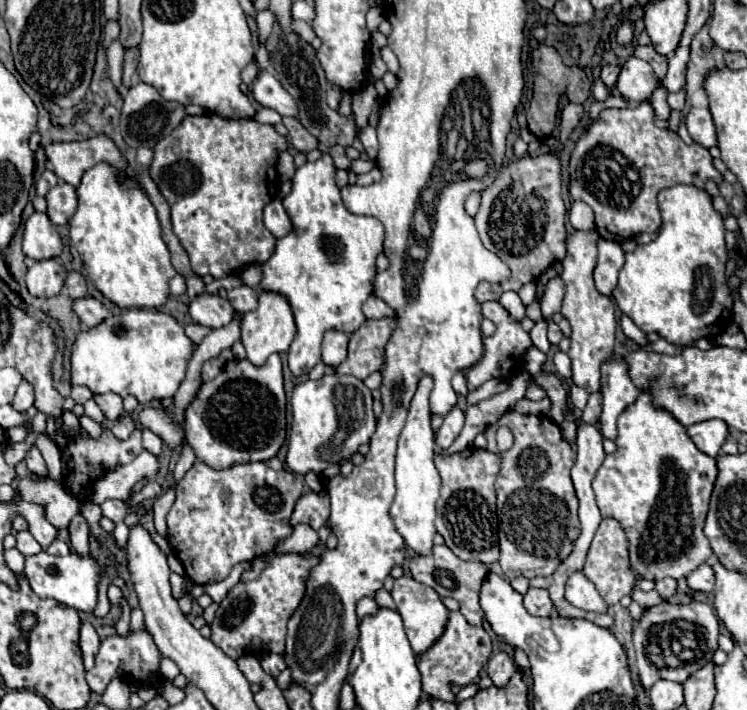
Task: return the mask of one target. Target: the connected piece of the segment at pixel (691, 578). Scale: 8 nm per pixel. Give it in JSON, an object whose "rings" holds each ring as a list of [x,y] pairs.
{"rings":[[[701,564],[687,576],[687,584],[693,592],[711,592],[715,586],[715,574],[709,564]]]}

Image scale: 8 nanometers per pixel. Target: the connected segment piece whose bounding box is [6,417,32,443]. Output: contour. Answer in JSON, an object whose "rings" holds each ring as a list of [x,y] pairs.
{"rings":[[[28,417],[27,422],[29,424],[27,424],[27,428],[23,426],[17,426],[6,430],[9,443],[18,443],[24,441],[26,433],[29,431],[29,426],[32,426],[32,418]]]}

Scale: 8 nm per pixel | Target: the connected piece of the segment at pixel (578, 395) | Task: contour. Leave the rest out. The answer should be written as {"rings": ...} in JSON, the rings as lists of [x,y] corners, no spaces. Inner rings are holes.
{"rings":[[[574,384],[570,389],[570,402],[574,407],[583,410],[587,403],[588,393],[583,388],[580,388]]]}

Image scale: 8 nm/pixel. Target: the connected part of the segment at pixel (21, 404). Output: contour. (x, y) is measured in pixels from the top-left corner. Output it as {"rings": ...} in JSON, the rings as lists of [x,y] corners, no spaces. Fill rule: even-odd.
{"rings":[[[23,380],[17,388],[17,394],[15,394],[15,400],[13,400],[13,406],[21,412],[25,412],[29,406],[33,406],[33,400],[35,400],[35,392],[33,392],[33,384],[27,384],[27,380]]]}

